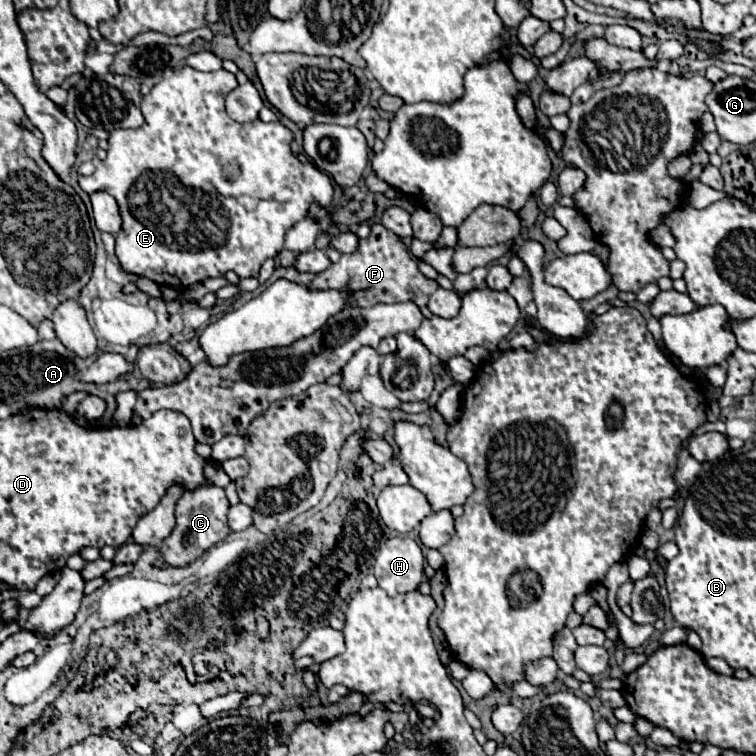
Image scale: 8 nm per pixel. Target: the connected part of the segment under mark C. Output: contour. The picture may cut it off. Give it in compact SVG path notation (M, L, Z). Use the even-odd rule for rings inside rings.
M204 484L194 490L186 490L184 496L176 504L176 526L170 536L162 542L160 552L164 560L172 566L188 566L192 560L200 558L210 546L224 540L230 534L226 512L228 512L228 498L222 488L212 484Z

